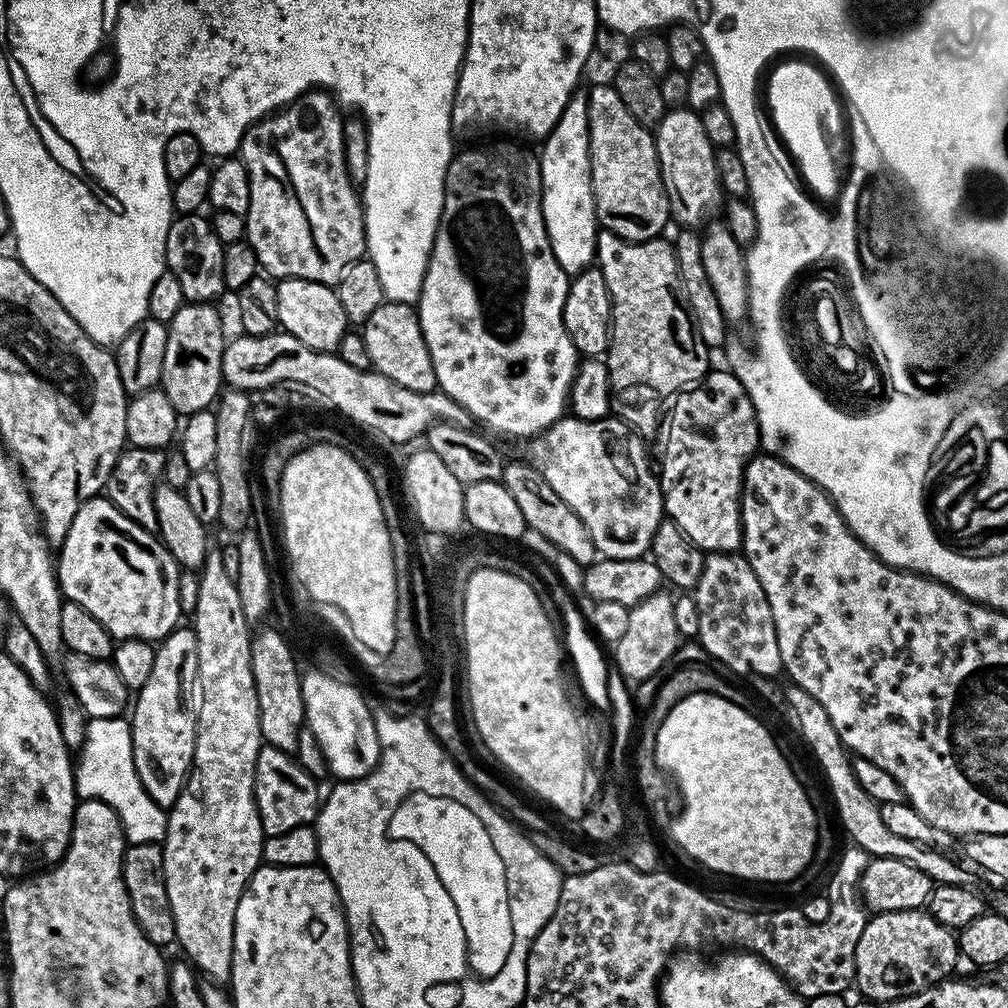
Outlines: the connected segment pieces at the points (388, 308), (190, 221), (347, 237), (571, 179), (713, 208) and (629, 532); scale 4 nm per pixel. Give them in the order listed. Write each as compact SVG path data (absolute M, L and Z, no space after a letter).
M386 302L378 306L378 310L374 310L374 314L370 314L370 318L362 325L362 335L366 354L375 371L398 382L398 386L406 386L406 390L437 391L434 362L430 362L430 350L426 350L420 313L413 305Z
M180 214L168 227L168 237L164 243L164 262L167 271L182 282L185 301L194 304L216 302L226 292L222 274L222 258L226 245L214 234L211 219L204 214Z
M327 91L305 92L287 108L256 121L242 138L238 156L250 178L246 240L254 250L257 265L269 277L313 280L332 286L348 265L365 255L364 209L357 185L348 176L344 120L339 110L337 101Z
M573 94L566 110L562 110L562 118L554 126L554 130L543 137L544 149L539 149L540 161L540 205L544 215L544 225L548 231L548 240L552 243L554 258L558 258L558 266L569 274L583 272L596 260L596 203L592 197L592 163L588 157L588 98L584 94Z
M676 106L665 111L664 117L654 128L656 153L660 159L660 177L664 183L664 193L668 195L668 210L673 221L676 220L688 230L696 230L705 222L711 221L722 208L722 189L720 175L716 169L716 149L712 147L710 138L702 130L699 115L687 106Z
M568 414L551 424L546 431L531 437L527 444L526 462L534 466L534 470L550 482L554 494L558 494L558 498L562 498L562 502L566 502L566 506L582 518L601 557L639 560L651 549L654 534L666 516L664 494L660 491L657 473L648 465L648 456L644 453L645 441L629 424L619 418L579 420L577 416Z

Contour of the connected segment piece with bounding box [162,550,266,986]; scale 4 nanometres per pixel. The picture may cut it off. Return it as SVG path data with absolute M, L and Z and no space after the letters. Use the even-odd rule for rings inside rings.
M216 550L209 551L204 557L202 571L198 576L198 583L194 588L196 596L196 624L194 631L196 634L196 645L198 646L198 674L200 675L200 686L198 689L198 719L196 722L196 755L194 757L194 771L187 777L184 791L177 798L168 812L168 829L162 841L164 850L164 881L166 882L166 898L170 898L170 910L174 914L174 930L176 931L176 944L185 952L193 969L201 977L215 982L221 986L227 985L232 979L232 959L234 958L234 922L236 921L236 911L238 902L242 898L244 888L248 884L248 879L254 875L257 868L261 867L264 854L264 827L260 821L260 811L256 808L256 759L262 747L260 738L260 723L258 722L258 698L256 697L256 687L254 686L254 674L252 673L252 641L253 637L248 636L249 617L245 616L242 610L242 602L238 598L236 581L233 576L226 574L224 569L225 557L219 556Z

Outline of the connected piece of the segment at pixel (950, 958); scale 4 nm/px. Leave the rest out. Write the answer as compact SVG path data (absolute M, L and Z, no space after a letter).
M918 908L878 912L862 930L862 938L858 938L854 988L868 1000L900 1000L949 979L955 973L952 971L956 960L957 933L942 926L931 912Z

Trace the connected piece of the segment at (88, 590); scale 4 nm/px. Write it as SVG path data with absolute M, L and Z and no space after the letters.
M106 498L83 501L74 514L64 543L58 548L58 583L61 593L71 603L82 606L117 641L147 640L159 642L170 635L181 623L180 590L181 569L163 543L152 536L143 524L135 524L122 510L118 510Z

